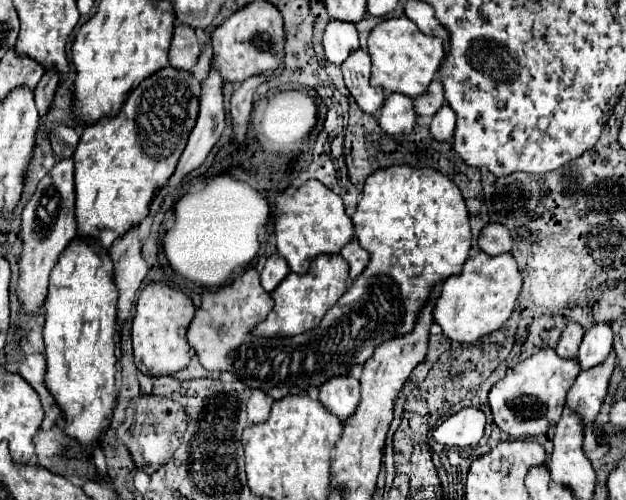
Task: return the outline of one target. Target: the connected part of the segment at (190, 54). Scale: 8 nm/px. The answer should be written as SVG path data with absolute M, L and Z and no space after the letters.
M177 25L173 29L171 51L169 51L171 67L189 71L197 63L197 57L199 57L199 43L195 31L187 25Z

